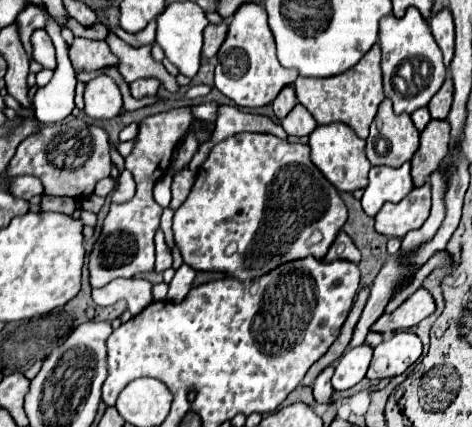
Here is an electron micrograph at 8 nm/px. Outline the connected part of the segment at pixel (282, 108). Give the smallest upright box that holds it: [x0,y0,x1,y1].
[273,86,297,118]

